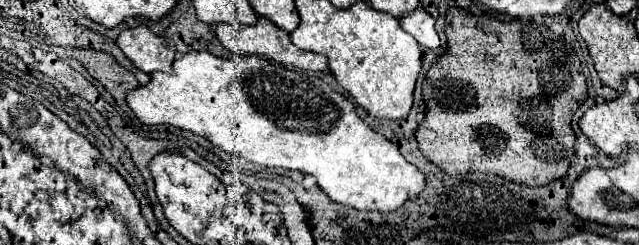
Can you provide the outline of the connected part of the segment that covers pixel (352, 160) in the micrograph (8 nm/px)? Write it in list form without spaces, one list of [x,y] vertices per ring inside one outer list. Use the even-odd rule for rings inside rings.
[[[188,51],[186,55],[178,57],[176,63],[174,63],[174,69],[172,73],[152,73],[152,81],[146,85],[146,87],[138,87],[134,91],[128,93],[128,105],[132,107],[132,111],[136,113],[136,117],[144,123],[144,125],[172,125],[176,129],[186,129],[186,131],[192,131],[196,135],[202,135],[206,137],[208,141],[212,141],[216,147],[232,153],[232,155],[238,155],[238,157],[244,157],[246,161],[250,163],[258,163],[258,165],[264,165],[264,167],[282,167],[282,169],[294,169],[294,171],[300,171],[300,173],[308,173],[308,175],[314,175],[318,179],[318,185],[320,189],[336,203],[342,203],[342,205],[348,205],[348,207],[354,207],[358,211],[384,211],[384,213],[390,213],[390,211],[396,211],[400,209],[408,199],[416,199],[424,189],[426,189],[426,177],[422,171],[418,171],[412,163],[408,163],[404,159],[404,155],[398,151],[398,147],[394,143],[390,143],[384,135],[372,131],[356,113],[354,105],[340,93],[332,91],[322,79],[310,75],[310,73],[304,73],[304,71],[290,71],[290,69],[284,69],[284,67],[276,67],[276,63],[268,63],[266,59],[260,59],[260,57],[234,57],[234,59],[222,59],[222,57],[214,57],[212,53],[208,51]]]

